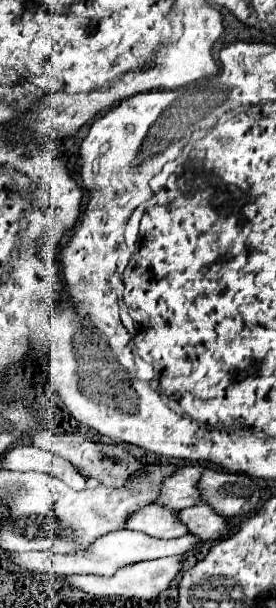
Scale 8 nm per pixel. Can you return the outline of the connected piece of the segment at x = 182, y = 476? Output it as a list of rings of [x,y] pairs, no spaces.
[[[189,465],[189,467],[177,469],[177,473],[165,479],[161,487],[159,503],[175,509],[201,505],[203,499],[201,499],[201,493],[197,491],[197,481],[201,479],[201,471],[205,471],[205,467],[201,465]]]

